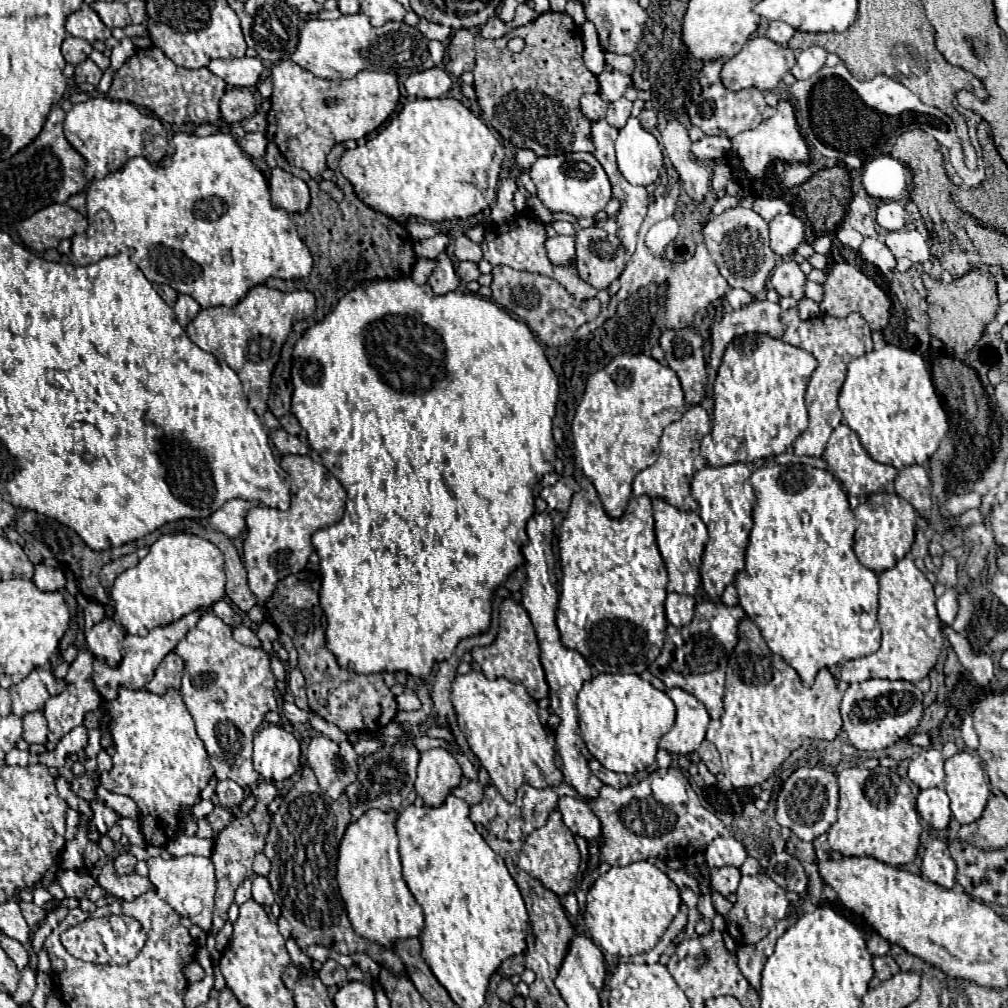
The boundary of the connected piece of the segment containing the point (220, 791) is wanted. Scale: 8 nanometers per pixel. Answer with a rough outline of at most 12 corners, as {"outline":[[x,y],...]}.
{"outline":[[219,781],[219,805],[235,809],[245,799],[243,789],[235,781]]}

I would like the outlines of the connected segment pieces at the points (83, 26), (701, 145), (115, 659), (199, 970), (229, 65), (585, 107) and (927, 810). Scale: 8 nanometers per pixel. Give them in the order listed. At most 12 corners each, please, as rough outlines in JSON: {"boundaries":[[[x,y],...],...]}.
{"boundaries":[[[87,3],[67,17],[65,27],[87,43],[111,35]],[[705,135],[691,153],[699,161],[715,161],[730,150],[727,137]],[[105,617],[85,631],[97,661],[117,667],[124,651],[121,627]],[[197,961],[185,967],[189,983],[201,981],[205,977],[203,967]],[[215,59],[209,71],[231,87],[253,87],[261,59]],[[597,93],[581,95],[581,111],[589,121],[605,117],[607,103]],[[923,789],[919,815],[935,829],[951,821],[949,797],[943,789]]]}

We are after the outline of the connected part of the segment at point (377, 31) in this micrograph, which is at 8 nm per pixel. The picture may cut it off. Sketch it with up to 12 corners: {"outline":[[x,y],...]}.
{"outline":[[367,15],[305,21],[291,55],[321,79],[363,69],[399,79],[439,67],[445,47]]}

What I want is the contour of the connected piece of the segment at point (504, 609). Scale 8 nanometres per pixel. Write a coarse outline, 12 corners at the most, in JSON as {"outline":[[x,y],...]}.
{"outline":[[499,605],[499,633],[473,659],[487,679],[505,677],[545,699],[549,685],[525,607]]}

